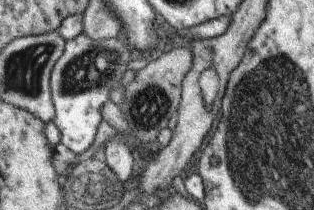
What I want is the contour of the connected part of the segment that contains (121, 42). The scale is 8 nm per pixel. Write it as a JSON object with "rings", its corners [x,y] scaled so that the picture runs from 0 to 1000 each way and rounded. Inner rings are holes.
{"rings":[[[271,157],[210,195],[207,233],[175,300],[159,362],[159,433],[175,567],[194,629],[194,681],[239,733],[277,719],[296,686],[325,581],[322,519],[347,490],[347,443],[385,405],[411,300],[436,276],[385,167],[322,195],[290,195]]]}

